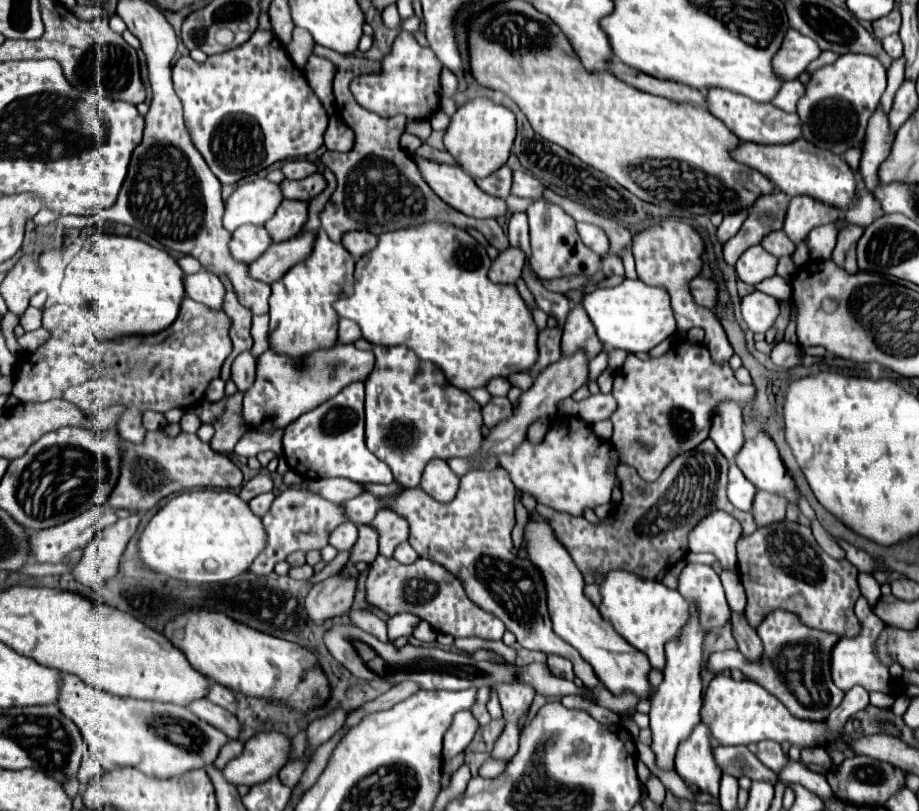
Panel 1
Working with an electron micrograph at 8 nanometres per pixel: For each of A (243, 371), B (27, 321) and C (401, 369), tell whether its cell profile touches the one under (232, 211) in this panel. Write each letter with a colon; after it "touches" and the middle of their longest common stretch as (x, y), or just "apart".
A: apart
B: apart
C: apart

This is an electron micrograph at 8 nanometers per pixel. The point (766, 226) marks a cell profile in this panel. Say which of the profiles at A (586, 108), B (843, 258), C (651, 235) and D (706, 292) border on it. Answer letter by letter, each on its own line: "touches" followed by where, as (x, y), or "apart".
A: touches (759, 197)
B: apart
C: apart
D: apart

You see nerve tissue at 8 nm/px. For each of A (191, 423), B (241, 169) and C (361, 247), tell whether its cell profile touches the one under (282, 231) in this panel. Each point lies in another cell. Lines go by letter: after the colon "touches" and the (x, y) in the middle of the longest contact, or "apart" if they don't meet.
A: apart
B: apart
C: apart

